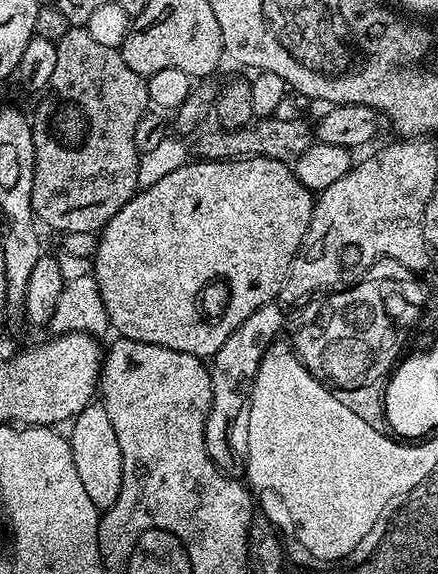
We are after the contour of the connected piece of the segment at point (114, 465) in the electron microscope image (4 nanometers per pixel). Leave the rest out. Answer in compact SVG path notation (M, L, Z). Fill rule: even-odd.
M92 403L84 407L70 422L69 440L71 443L73 464L81 477L86 494L92 499L97 509L106 511L117 503L117 495L121 495L121 479L123 478L123 456L121 443L117 443L117 431L113 431L113 422L109 419L109 411L102 403Z

